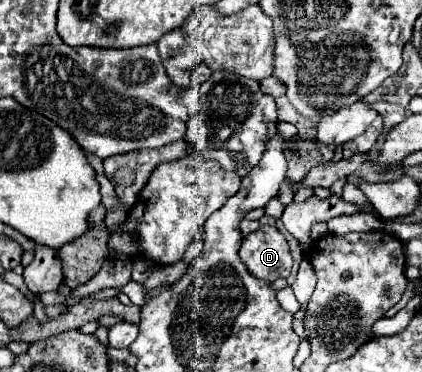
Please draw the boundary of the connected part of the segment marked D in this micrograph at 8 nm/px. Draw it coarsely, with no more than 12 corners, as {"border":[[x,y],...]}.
{"border":[[260,226],[242,242],[250,274],[270,282],[292,268],[288,240]]}

